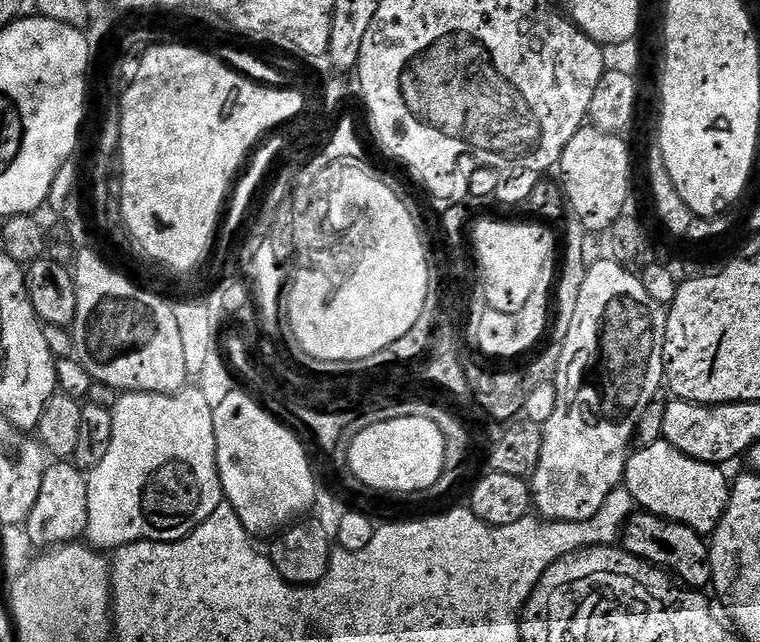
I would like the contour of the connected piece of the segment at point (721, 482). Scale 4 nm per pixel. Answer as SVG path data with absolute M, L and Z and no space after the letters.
M663 438L629 455L624 487L643 511L687 524L700 535L710 536L724 517L731 496L730 480L722 471L719 465L698 461Z

